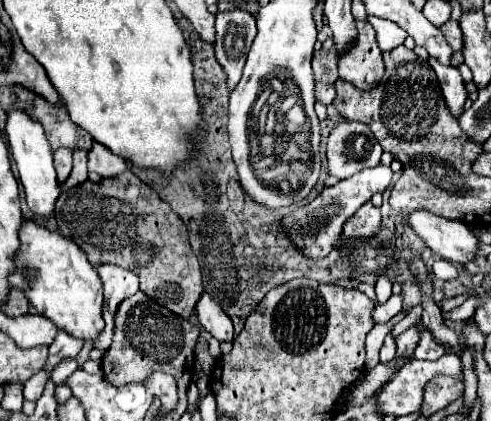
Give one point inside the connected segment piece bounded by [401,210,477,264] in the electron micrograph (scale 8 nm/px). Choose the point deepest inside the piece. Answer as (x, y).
(454, 241)

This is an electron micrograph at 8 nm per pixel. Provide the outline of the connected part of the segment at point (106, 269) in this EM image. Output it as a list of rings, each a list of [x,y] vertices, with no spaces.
[[[99,264],[97,270],[103,280],[103,292],[105,292],[105,300],[103,300],[105,328],[99,332],[99,338],[95,338],[95,348],[107,350],[113,336],[115,310],[123,298],[133,296],[139,290],[139,276],[117,264]]]

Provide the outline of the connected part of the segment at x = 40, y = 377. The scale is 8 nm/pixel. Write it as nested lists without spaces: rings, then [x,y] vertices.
[[[41,370],[35,378],[31,378],[29,382],[25,382],[23,386],[23,396],[25,400],[31,400],[31,402],[37,402],[39,396],[43,394],[43,386],[47,384],[47,372]]]

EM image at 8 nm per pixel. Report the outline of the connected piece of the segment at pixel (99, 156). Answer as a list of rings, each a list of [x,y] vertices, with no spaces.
[[[99,142],[93,144],[93,148],[89,150],[89,172],[97,172],[103,178],[111,178],[125,170],[127,170],[127,162],[121,156],[113,154],[107,146]]]

